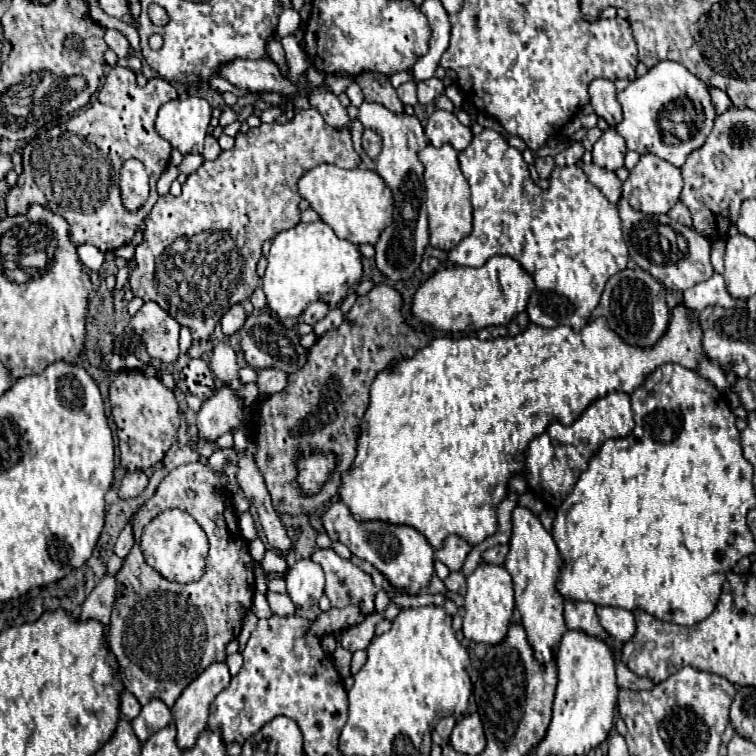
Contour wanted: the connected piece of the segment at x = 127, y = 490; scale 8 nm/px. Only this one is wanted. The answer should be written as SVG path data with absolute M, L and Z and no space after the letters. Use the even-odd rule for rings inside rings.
M144 472L126 474L122 484L120 484L120 496L122 498L134 498L134 496L142 494L146 486L148 486L148 476Z

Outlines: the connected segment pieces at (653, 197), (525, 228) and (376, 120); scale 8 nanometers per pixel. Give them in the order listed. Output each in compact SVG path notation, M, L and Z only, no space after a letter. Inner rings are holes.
M646 154L640 162L630 170L630 178L624 182L622 196L630 202L630 206L642 214L666 214L680 198L680 190L684 186L680 168L672 166L670 162Z
M482 130L474 136L466 150L460 152L460 166L472 190L472 208L474 208L474 230L464 238L456 248L448 252L448 262L454 266L482 266L490 256L506 254L516 258L524 270L534 278L534 292L528 302L528 316L534 324L544 328L570 326L580 330L592 310L600 302L600 294L610 276L624 270L628 264L628 246L622 238L622 224L618 208L612 206L596 186L592 186L586 174L578 166L554 168L550 176L550 188L538 188L528 172L528 164L522 158L522 152L512 148L498 132Z
M362 102L358 120L364 128L370 128L382 136L382 152L376 158L378 174L386 180L394 194L394 222L386 228L376 244L376 266L390 280L408 280L422 262L422 254L428 246L428 220L426 220L426 190L422 182L424 166L418 160L418 152L428 146L424 128L416 116L406 112L396 114L378 102Z

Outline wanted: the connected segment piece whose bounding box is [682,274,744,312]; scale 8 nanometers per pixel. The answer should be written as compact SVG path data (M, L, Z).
M714 274L712 278L684 290L682 292L682 304L688 306L694 312L700 312L700 310L704 310L708 306L722 306L722 308L744 306L744 300L732 300L730 294L726 292L724 276Z

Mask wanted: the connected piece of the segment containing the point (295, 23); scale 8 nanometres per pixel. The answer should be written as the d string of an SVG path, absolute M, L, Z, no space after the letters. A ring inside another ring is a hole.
M286 6L284 12L280 14L280 22L278 22L278 28L276 28L278 32L276 32L276 34L278 34L280 38L286 38L286 36L296 34L298 28L300 28L300 14L294 12L292 6Z

